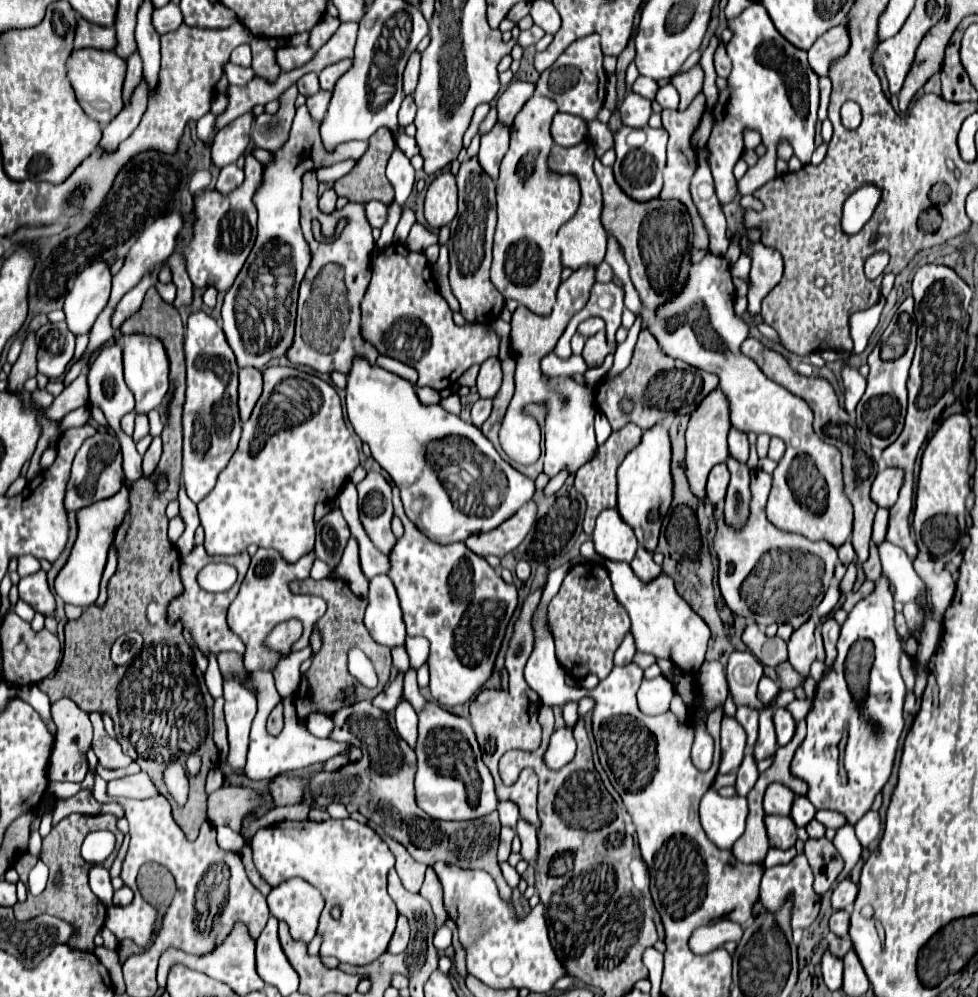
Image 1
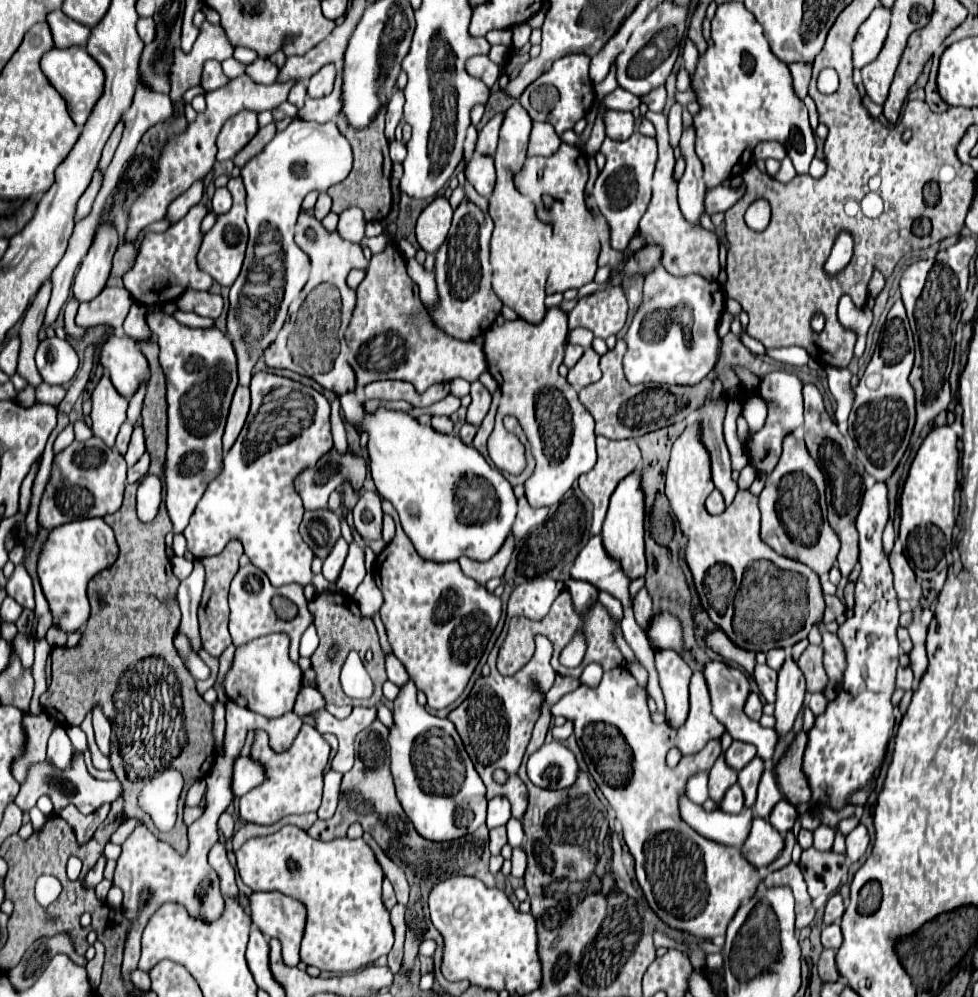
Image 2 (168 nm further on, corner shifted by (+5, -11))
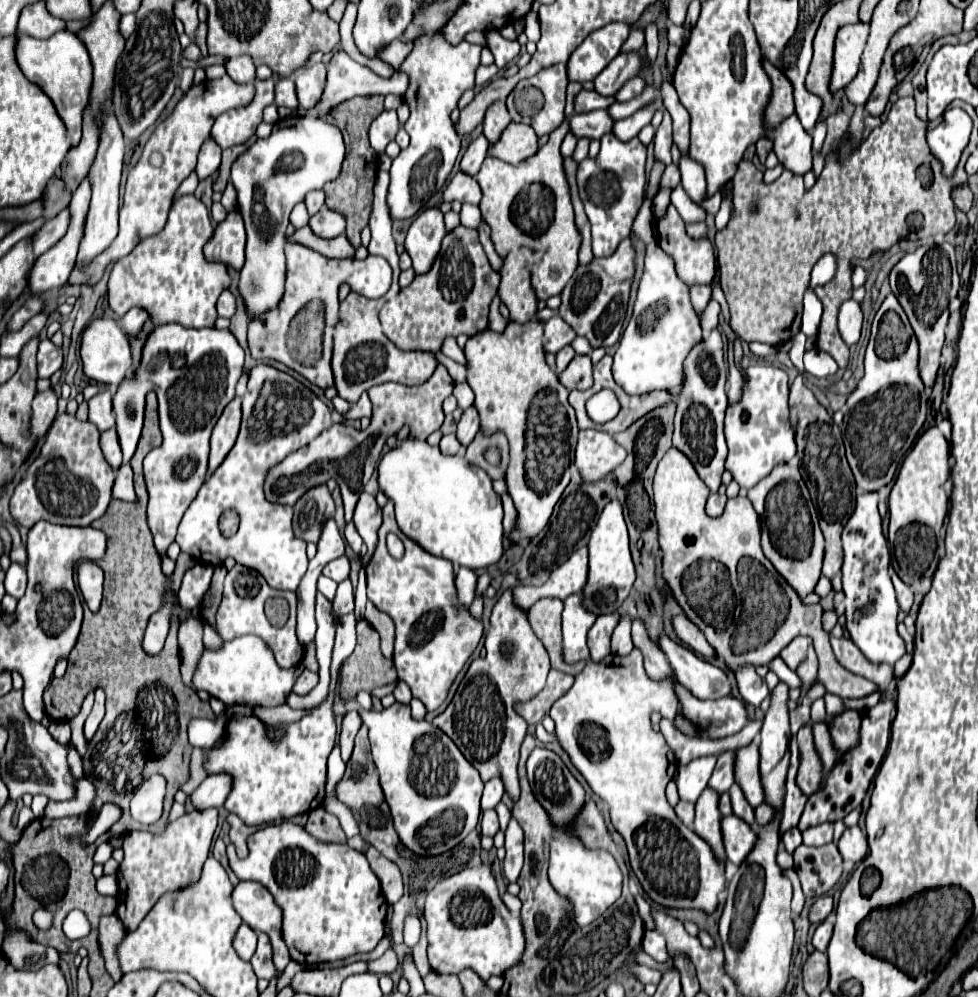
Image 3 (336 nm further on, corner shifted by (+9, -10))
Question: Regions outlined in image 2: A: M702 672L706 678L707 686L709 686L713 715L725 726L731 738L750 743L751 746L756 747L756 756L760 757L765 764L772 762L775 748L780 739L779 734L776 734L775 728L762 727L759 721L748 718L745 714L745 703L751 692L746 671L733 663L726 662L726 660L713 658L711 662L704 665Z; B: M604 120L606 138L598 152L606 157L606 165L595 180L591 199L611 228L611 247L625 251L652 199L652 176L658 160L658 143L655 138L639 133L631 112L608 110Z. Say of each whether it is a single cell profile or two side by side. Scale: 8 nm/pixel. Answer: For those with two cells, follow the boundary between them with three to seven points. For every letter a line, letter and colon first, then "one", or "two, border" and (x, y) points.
A: one
B: two, border (637, 129), (623, 140), (606, 138)

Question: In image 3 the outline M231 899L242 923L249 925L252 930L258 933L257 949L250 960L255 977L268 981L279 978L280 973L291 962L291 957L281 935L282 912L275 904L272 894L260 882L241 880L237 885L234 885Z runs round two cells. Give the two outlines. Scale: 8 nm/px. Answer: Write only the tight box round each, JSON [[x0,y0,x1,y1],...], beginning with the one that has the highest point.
[[231,880,291,973],[250,933,280,981]]

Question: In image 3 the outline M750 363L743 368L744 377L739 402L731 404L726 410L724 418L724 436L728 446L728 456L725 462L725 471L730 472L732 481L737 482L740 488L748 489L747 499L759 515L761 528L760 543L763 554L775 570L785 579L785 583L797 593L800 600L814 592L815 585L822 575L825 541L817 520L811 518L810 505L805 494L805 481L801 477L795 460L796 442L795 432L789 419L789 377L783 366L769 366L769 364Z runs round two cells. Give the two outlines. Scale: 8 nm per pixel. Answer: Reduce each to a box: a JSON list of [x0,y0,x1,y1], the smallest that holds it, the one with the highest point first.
[[724,363,796,488],[747,463,825,600]]

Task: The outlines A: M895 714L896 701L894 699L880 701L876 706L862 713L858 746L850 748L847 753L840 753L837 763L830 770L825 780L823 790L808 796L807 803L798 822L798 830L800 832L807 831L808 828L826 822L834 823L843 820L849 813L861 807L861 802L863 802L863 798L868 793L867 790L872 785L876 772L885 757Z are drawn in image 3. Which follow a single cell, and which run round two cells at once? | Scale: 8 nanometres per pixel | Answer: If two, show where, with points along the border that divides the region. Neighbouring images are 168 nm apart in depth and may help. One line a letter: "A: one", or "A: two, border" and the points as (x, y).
A: one

